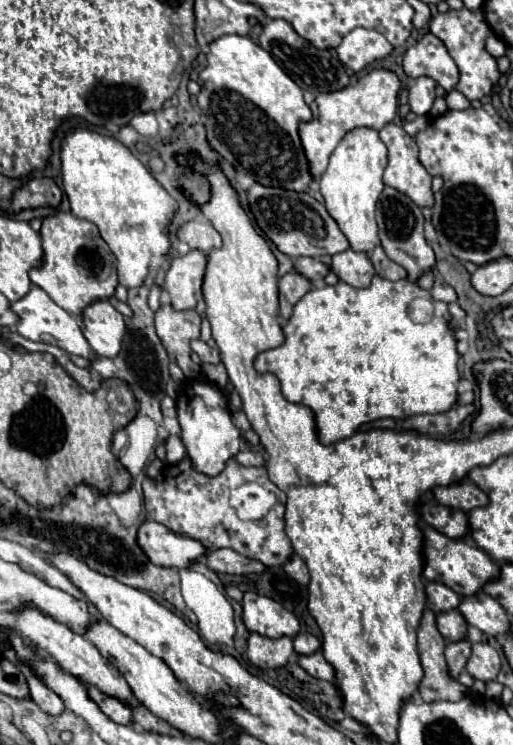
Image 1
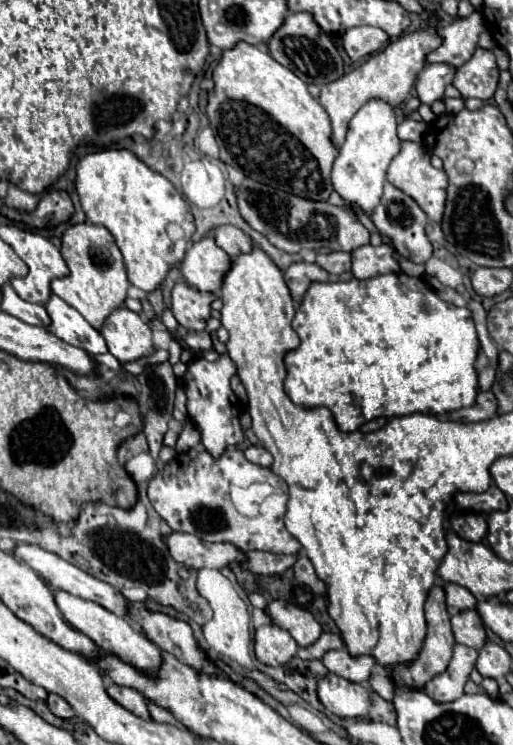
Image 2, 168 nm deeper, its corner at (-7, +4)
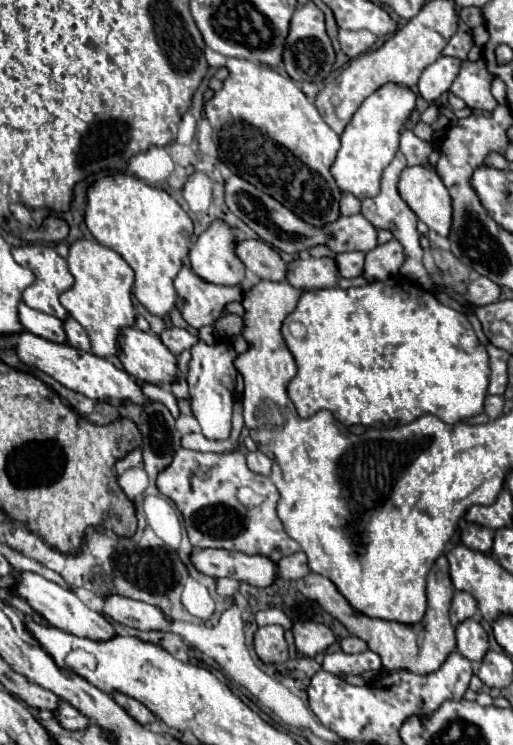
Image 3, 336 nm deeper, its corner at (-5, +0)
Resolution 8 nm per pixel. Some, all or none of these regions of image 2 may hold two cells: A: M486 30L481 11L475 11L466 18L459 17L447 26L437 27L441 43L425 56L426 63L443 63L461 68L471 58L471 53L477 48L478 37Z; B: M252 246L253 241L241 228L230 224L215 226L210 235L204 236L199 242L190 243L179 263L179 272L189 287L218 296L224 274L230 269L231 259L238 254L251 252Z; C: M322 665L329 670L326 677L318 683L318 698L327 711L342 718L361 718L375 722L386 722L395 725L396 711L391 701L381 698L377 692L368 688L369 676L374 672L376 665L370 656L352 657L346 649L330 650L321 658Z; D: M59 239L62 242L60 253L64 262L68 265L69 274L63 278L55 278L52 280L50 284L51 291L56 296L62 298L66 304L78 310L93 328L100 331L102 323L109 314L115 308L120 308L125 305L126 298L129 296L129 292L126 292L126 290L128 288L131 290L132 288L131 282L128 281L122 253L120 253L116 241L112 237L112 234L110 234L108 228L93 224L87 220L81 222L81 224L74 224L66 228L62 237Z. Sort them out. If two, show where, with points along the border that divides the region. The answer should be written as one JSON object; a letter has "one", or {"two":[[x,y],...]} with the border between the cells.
{"A":"one","B":{"two":[[210,234],[213,240],[231,258]]},"C":{"two":[[329,673],[347,679],[365,684]]},"D":"one"}

